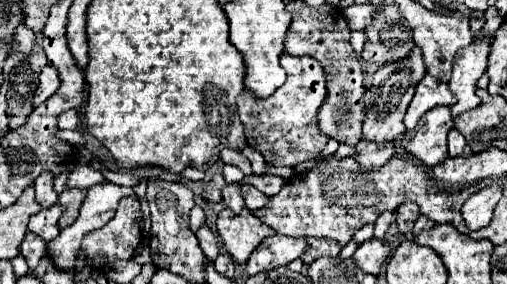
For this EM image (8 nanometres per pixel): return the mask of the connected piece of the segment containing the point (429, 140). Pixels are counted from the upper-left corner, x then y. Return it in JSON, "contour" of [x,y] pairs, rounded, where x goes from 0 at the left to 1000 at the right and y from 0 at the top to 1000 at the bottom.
{"contour":[[[860,377],[836,405],[836,419],[793,482],[793,511],[836,581],[856,588],[884,553],[880,475],[895,447],[884,377]]]}

